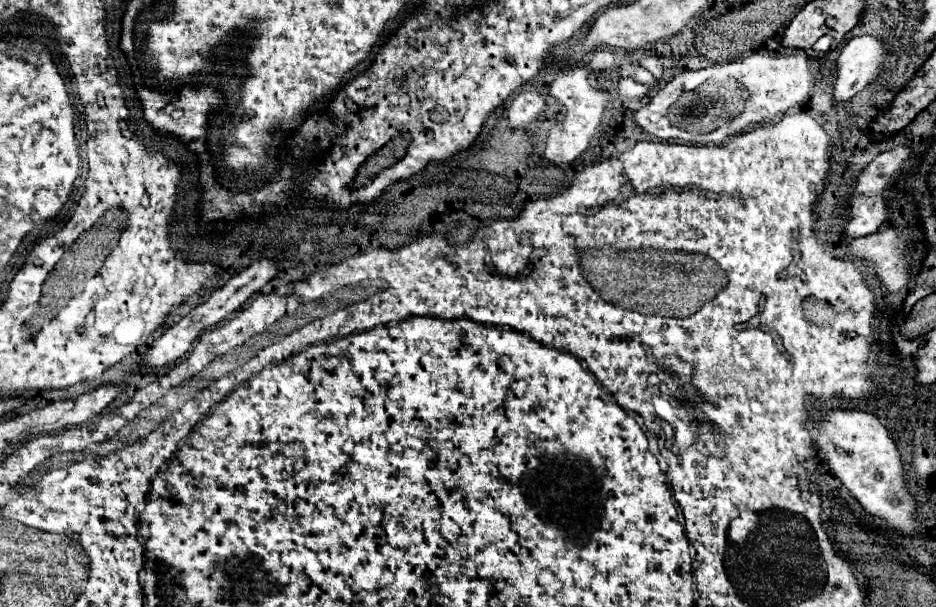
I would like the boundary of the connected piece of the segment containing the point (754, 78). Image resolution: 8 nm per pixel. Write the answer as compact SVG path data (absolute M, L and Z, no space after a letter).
M760 55L742 57L730 63L718 63L700 71L684 71L676 75L670 83L660 89L648 105L636 111L634 121L646 133L660 139L682 139L696 145L726 143L732 135L738 135L742 129L750 129L764 119L772 119L778 113L788 111L794 105L800 105L808 99L810 87L814 85L814 75L808 71L808 59L800 55L780 57L780 55Z

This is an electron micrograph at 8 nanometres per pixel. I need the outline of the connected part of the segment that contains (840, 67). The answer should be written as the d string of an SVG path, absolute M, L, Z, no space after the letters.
M870 35L854 37L846 43L842 53L836 59L836 81L834 81L834 99L836 101L848 101L856 93L860 93L868 83L872 83L878 77L878 67L886 59L886 49L880 39L872 39Z

